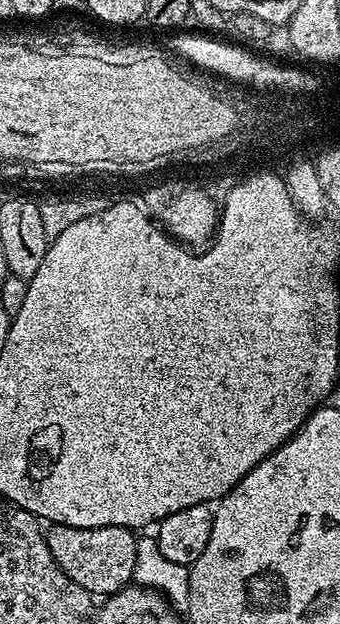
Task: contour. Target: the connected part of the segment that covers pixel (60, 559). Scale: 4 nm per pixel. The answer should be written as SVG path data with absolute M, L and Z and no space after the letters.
M61 523L51 524L44 536L46 545L50 549L50 557L54 557L58 569L62 569L62 573L66 573L66 577L70 577L70 581L74 581L74 585L82 585L82 589L86 589L89 595L93 597L117 595L124 587L132 583L134 577L134 549L136 548L137 538L137 532L126 527L82 529L81 527L62 525Z

